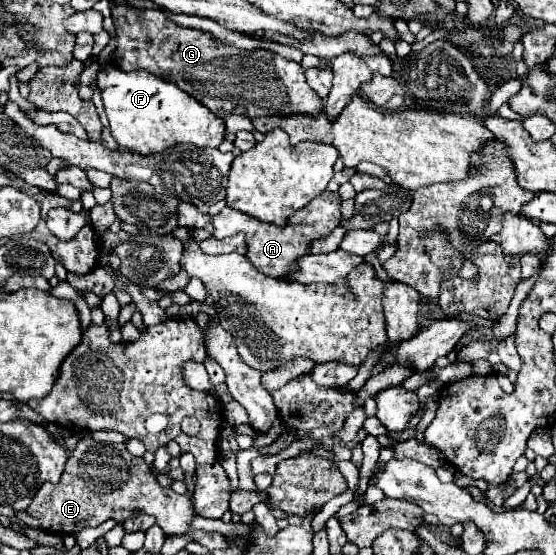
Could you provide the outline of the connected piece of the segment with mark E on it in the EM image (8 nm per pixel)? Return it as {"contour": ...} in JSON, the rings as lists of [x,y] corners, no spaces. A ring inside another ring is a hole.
{"contour":[[[83,437],[67,459],[59,483],[43,483],[27,513],[41,521],[41,529],[53,535],[75,535],[81,529],[97,527],[107,519],[125,523],[137,513],[153,515],[167,535],[183,535],[195,517],[195,509],[185,495],[163,489],[141,457],[133,457],[125,445],[101,443]]]}

